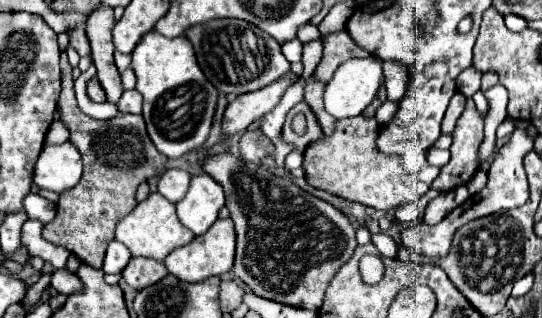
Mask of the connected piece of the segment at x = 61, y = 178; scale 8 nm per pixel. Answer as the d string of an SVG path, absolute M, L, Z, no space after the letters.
M70 142L60 146L44 146L34 168L34 182L40 188L62 194L74 188L82 176L82 158Z

